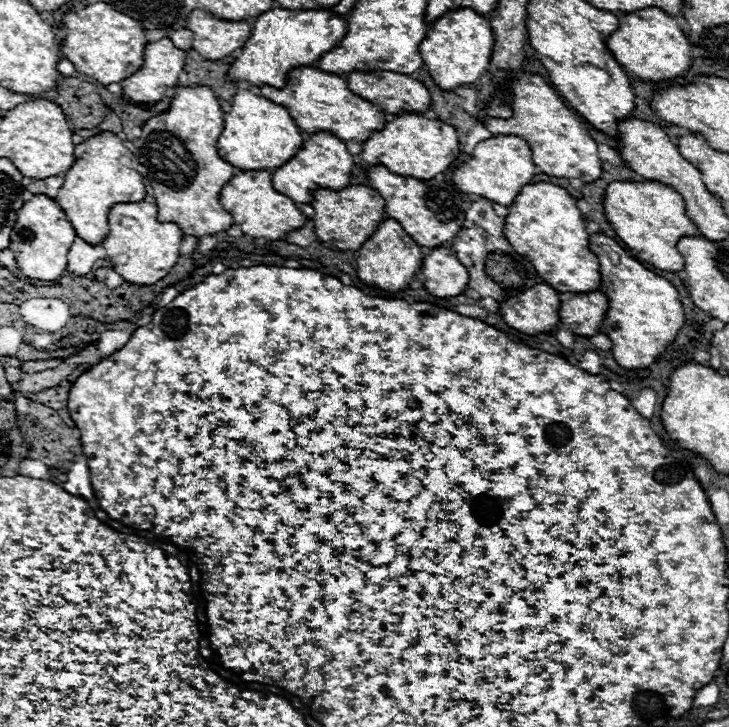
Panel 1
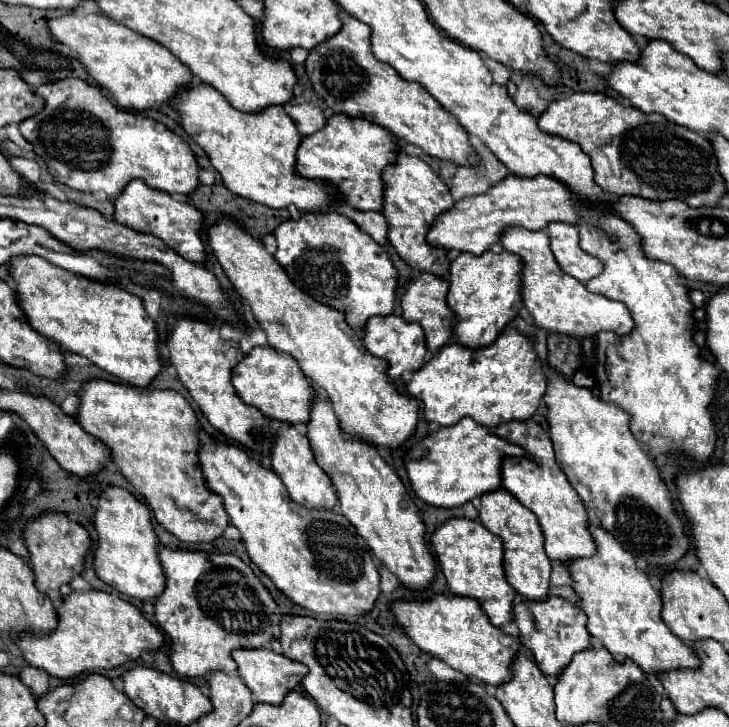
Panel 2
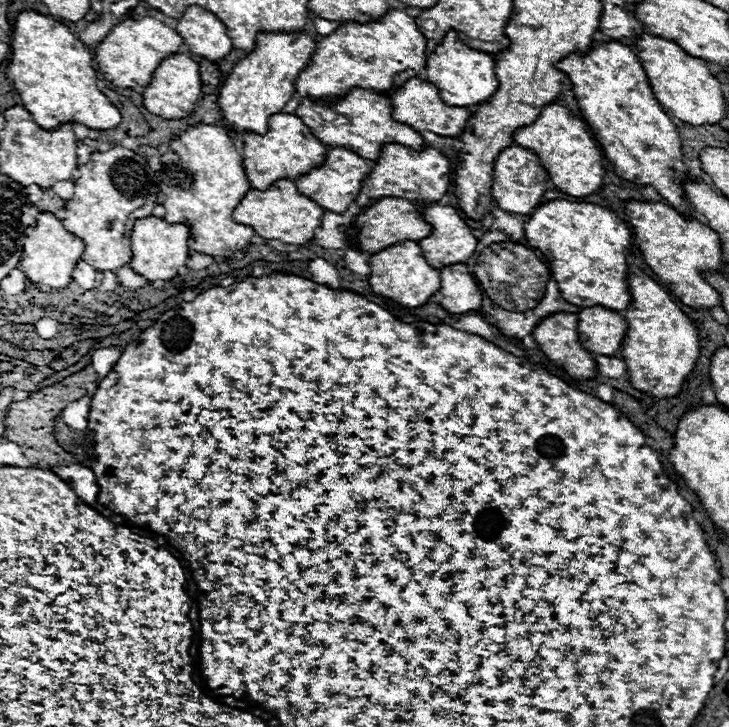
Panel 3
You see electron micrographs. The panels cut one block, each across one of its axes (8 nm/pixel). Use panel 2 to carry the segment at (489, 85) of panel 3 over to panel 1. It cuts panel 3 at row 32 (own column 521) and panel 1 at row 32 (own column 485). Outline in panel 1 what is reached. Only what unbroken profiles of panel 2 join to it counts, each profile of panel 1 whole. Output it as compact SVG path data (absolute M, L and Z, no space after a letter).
M456 8L446 12L436 20L426 32L426 38L420 44L420 56L432 76L432 80L444 88L454 90L460 84L472 84L476 90L480 88L480 76L490 64L494 48L494 32L490 22L474 12L472 8Z

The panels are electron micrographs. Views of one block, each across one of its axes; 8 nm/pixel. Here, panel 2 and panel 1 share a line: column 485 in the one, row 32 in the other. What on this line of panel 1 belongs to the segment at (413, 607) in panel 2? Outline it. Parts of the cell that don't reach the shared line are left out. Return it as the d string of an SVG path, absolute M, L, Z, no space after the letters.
M644 8L638 12L618 14L618 30L612 32L606 40L606 46L614 54L614 58L634 72L642 80L674 80L684 76L690 68L690 42L680 30L676 18L668 16L660 8Z

